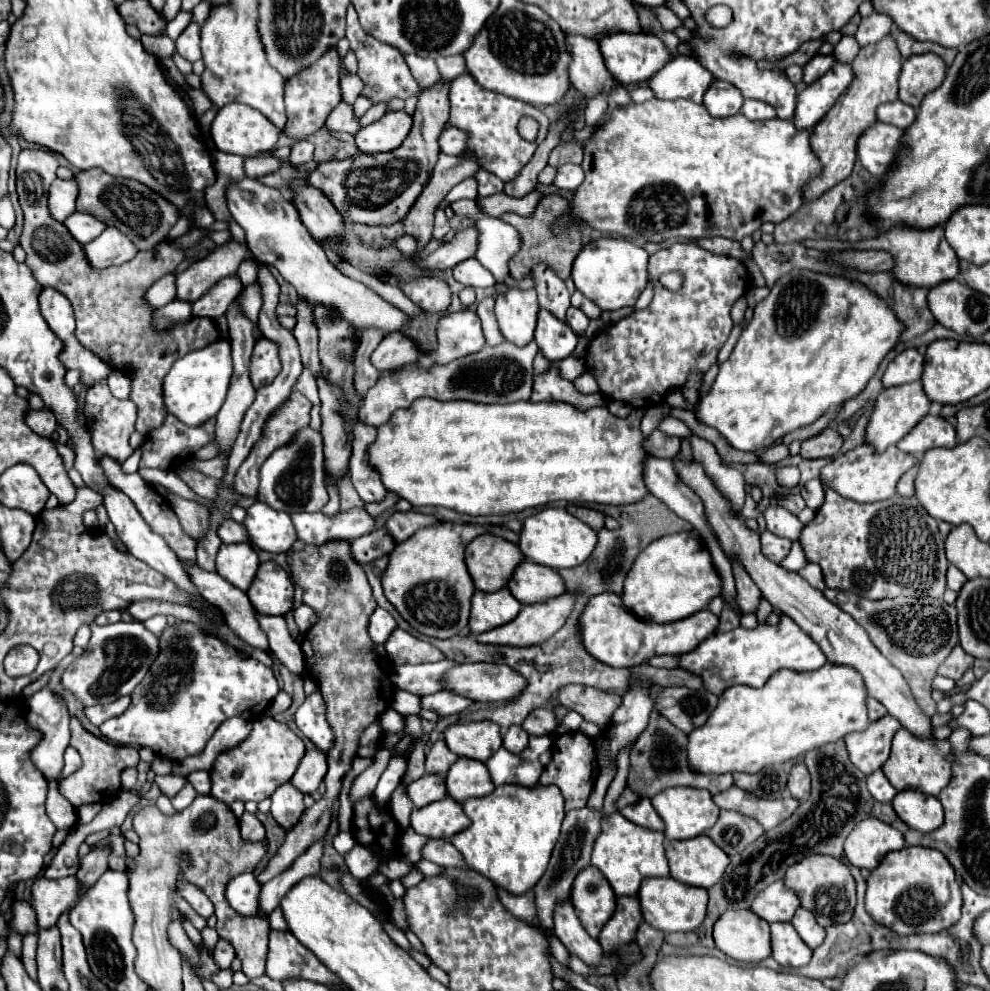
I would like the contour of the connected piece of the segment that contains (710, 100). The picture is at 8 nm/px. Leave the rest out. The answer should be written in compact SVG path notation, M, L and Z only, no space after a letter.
M714 79L712 85L708 87L708 91L704 93L704 107L708 109L708 113L712 117L736 115L736 113L740 113L742 103L744 103L742 93L738 93L738 89L734 89L734 85L730 85L726 81Z

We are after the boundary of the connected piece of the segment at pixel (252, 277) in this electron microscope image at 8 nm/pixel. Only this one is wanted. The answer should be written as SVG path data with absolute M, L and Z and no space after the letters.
M244 259L242 263L240 263L240 269L238 269L238 277L240 277L240 281L242 281L242 285L252 285L254 281L256 281L256 275L258 275L258 269L260 265L256 265L256 263L252 263L252 261L248 261L248 259Z

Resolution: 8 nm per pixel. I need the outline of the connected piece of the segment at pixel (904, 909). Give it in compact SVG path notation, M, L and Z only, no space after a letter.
M904 847L888 853L868 877L866 911L898 935L944 931L958 921L960 907L962 893L956 873L944 855L930 847Z

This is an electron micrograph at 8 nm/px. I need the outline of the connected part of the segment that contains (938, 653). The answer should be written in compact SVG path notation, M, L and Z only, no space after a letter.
M824 589L824 595L842 611L850 613L858 621L858 625L866 629L870 641L878 647L878 651L904 675L918 707L926 715L934 715L936 703L930 697L932 693L930 683L936 677L936 669L958 645L956 607L948 605L944 599L930 599L930 597L928 599L896 597L882 601L866 601L864 597L838 589Z

